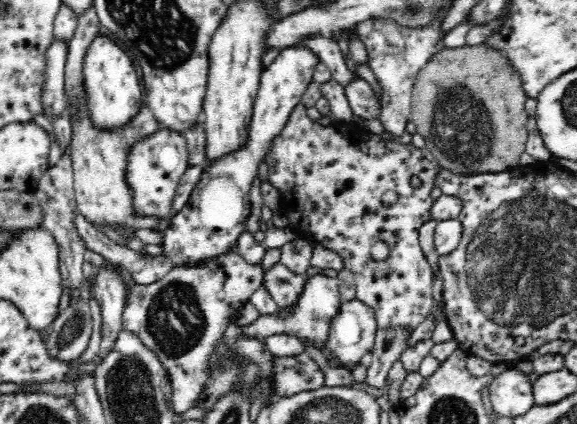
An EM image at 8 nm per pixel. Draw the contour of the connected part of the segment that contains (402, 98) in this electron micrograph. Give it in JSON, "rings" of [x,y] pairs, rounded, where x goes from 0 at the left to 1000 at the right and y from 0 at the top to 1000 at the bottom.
{"rings":[[[666,50],[619,59],[624,64],[624,90],[636,118],[641,156],[664,215],[655,281],[678,318],[698,321],[705,292],[714,285],[714,215],[723,175],[769,111],[769,101],[761,101],[761,57],[764,52],[759,50],[728,71],[697,68]]]}

